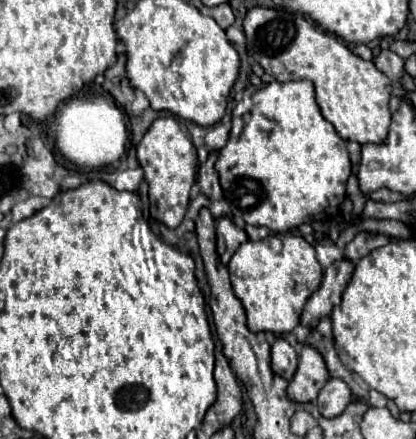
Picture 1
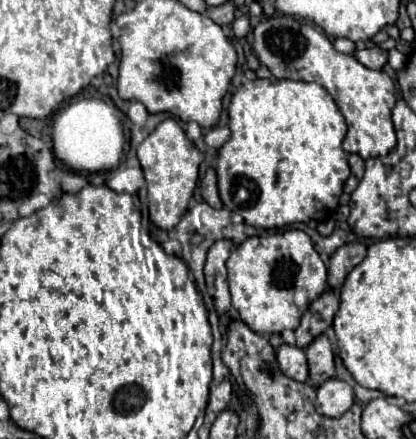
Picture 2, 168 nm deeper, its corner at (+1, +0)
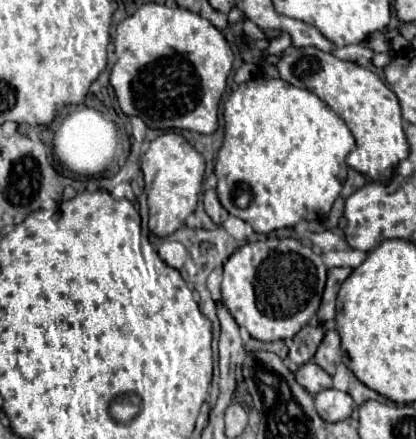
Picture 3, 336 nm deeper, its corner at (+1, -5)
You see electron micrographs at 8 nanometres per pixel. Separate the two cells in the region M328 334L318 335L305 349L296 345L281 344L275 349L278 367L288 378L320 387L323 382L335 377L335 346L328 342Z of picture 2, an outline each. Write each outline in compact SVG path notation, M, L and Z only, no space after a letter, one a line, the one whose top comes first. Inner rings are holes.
M326 333L318 335L304 349L308 364L309 383L315 388L335 377L335 346L333 342L330 346L327 336Z
M284 343L275 349L275 356L285 376L296 382L309 383L308 364L303 349Z

